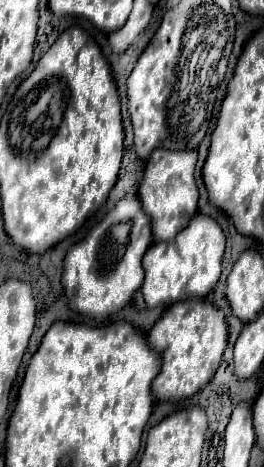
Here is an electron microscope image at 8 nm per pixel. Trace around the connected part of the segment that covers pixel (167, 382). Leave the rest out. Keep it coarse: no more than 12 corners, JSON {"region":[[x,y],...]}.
{"region":[[209,300],[171,304],[147,334],[157,400],[197,394],[227,346]]}

